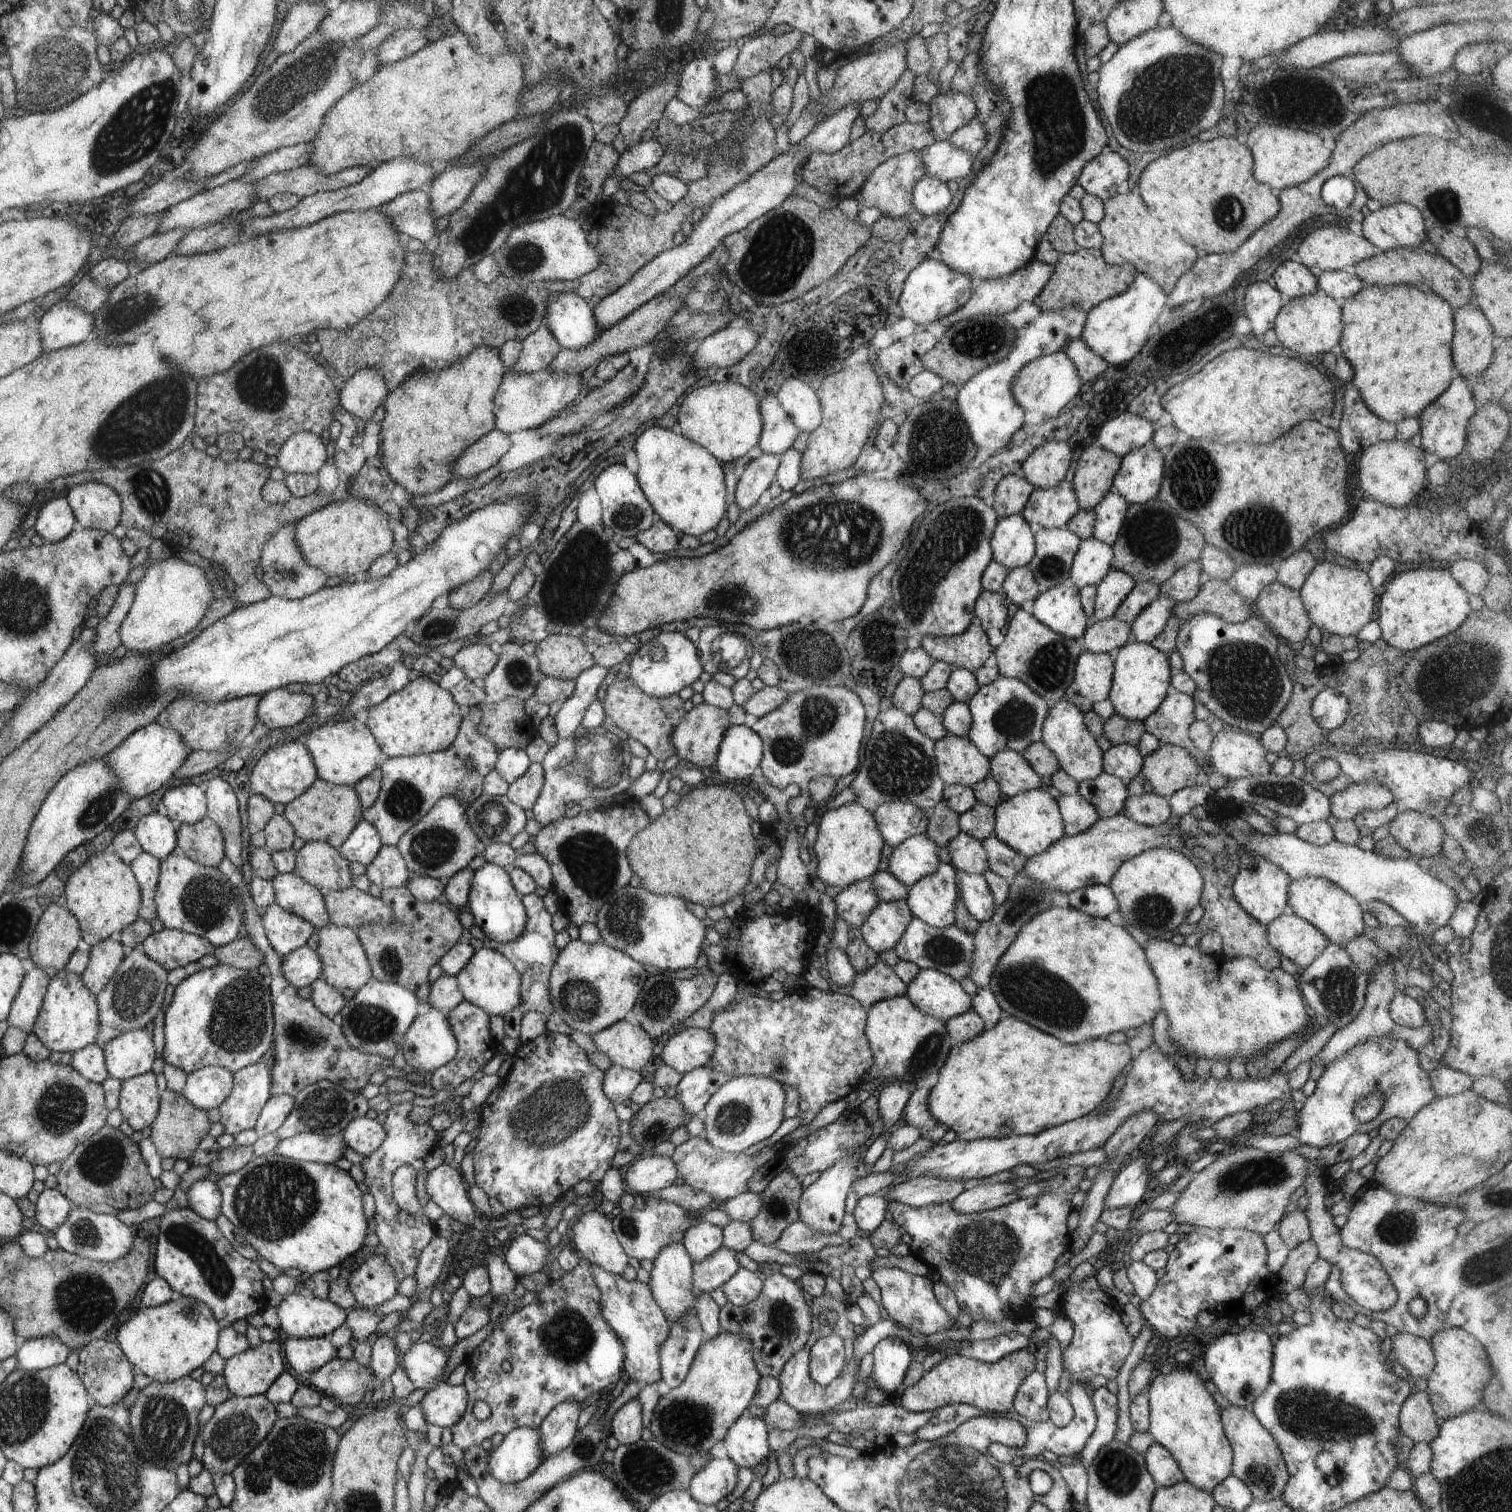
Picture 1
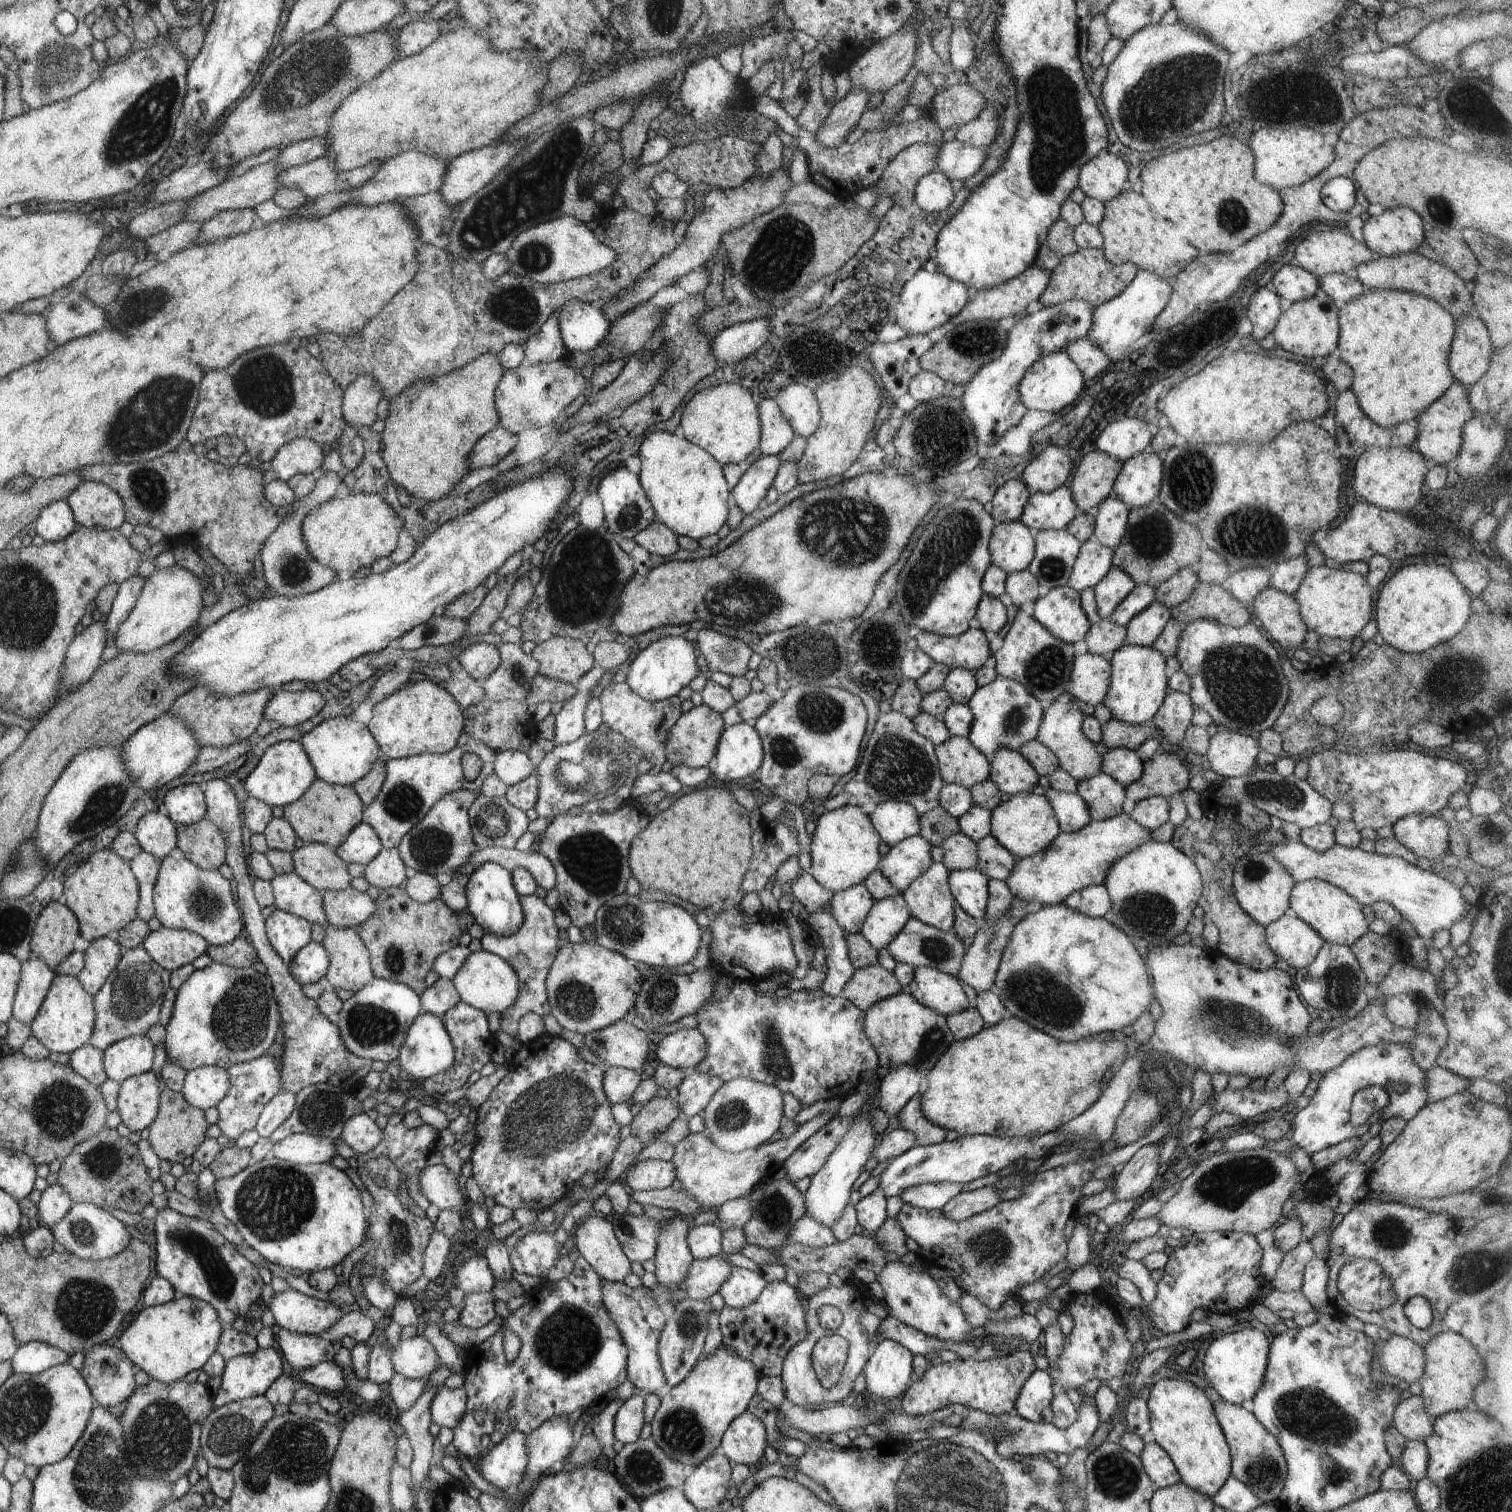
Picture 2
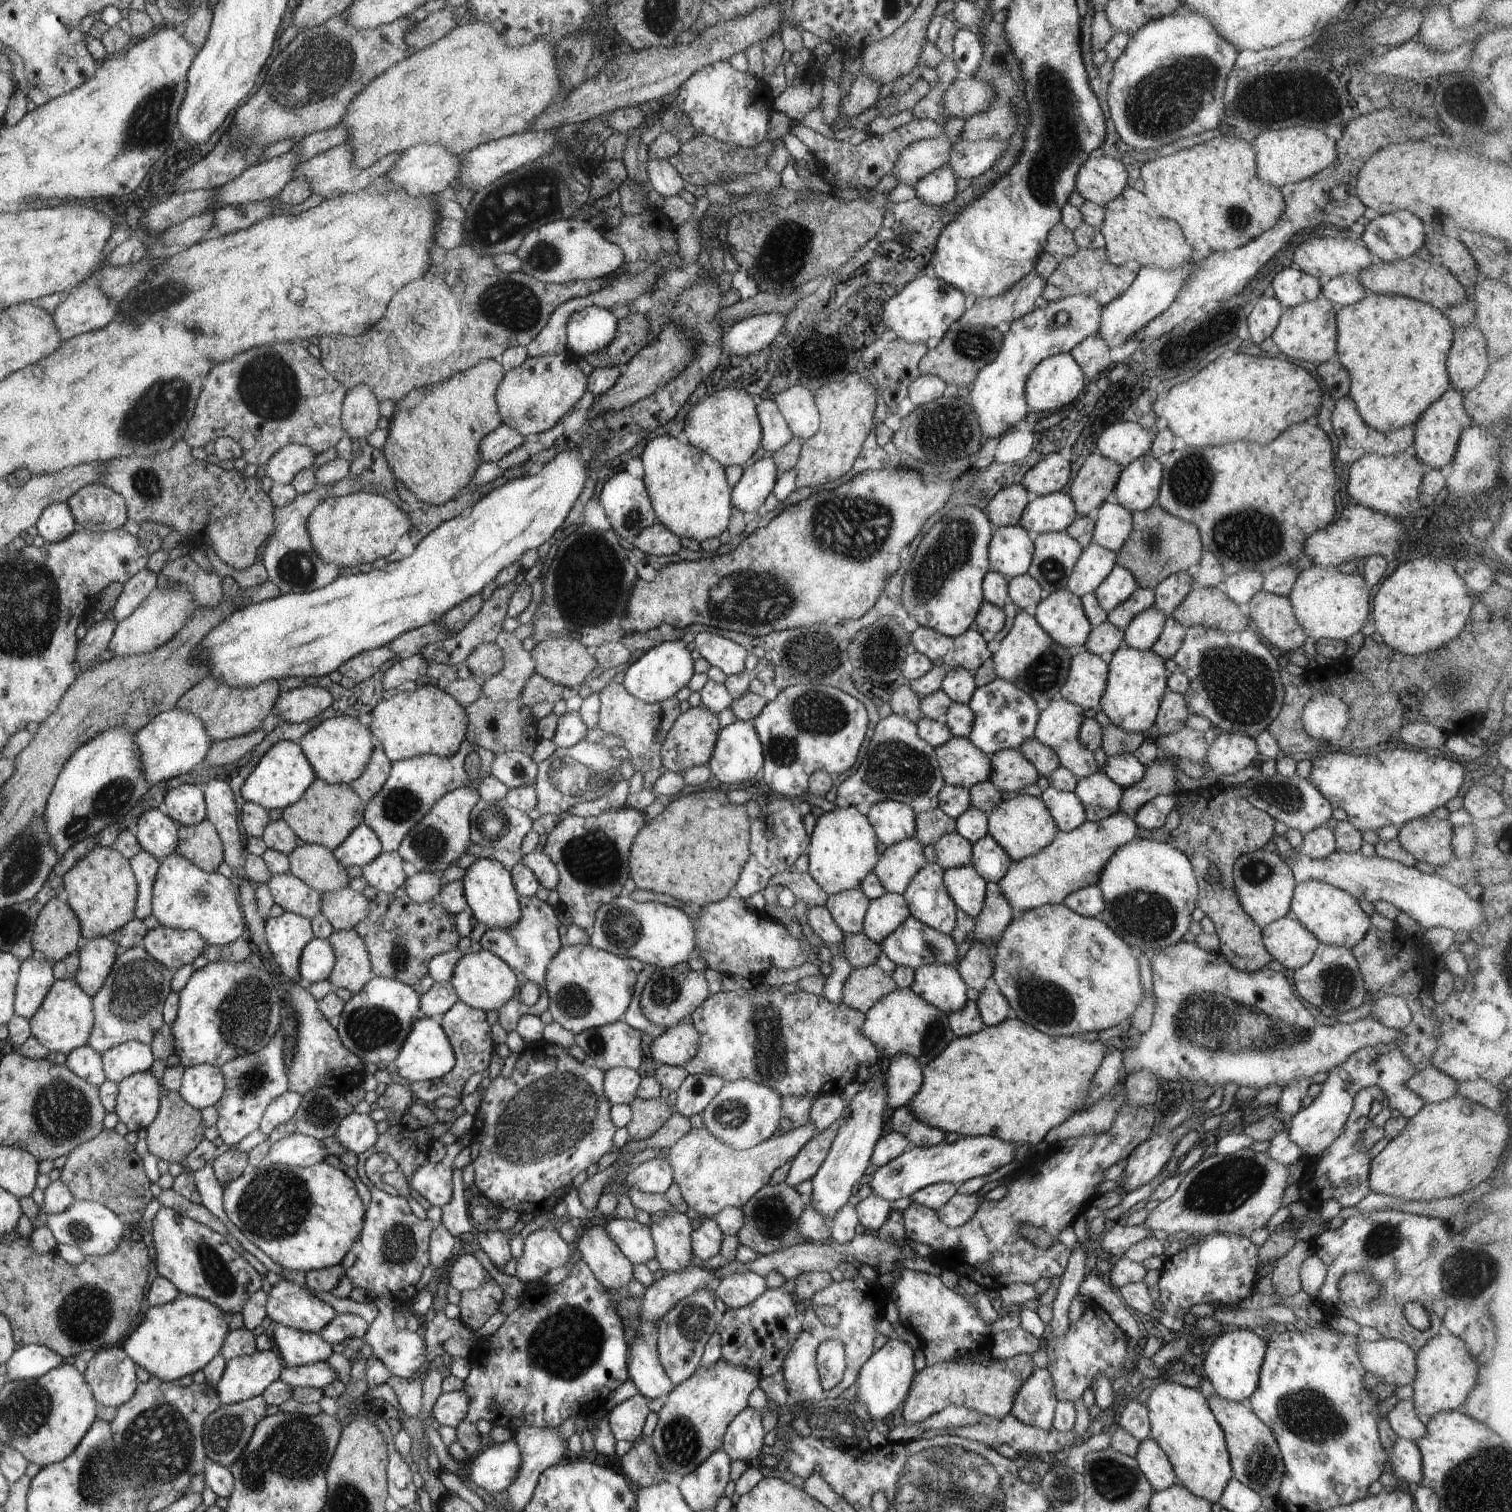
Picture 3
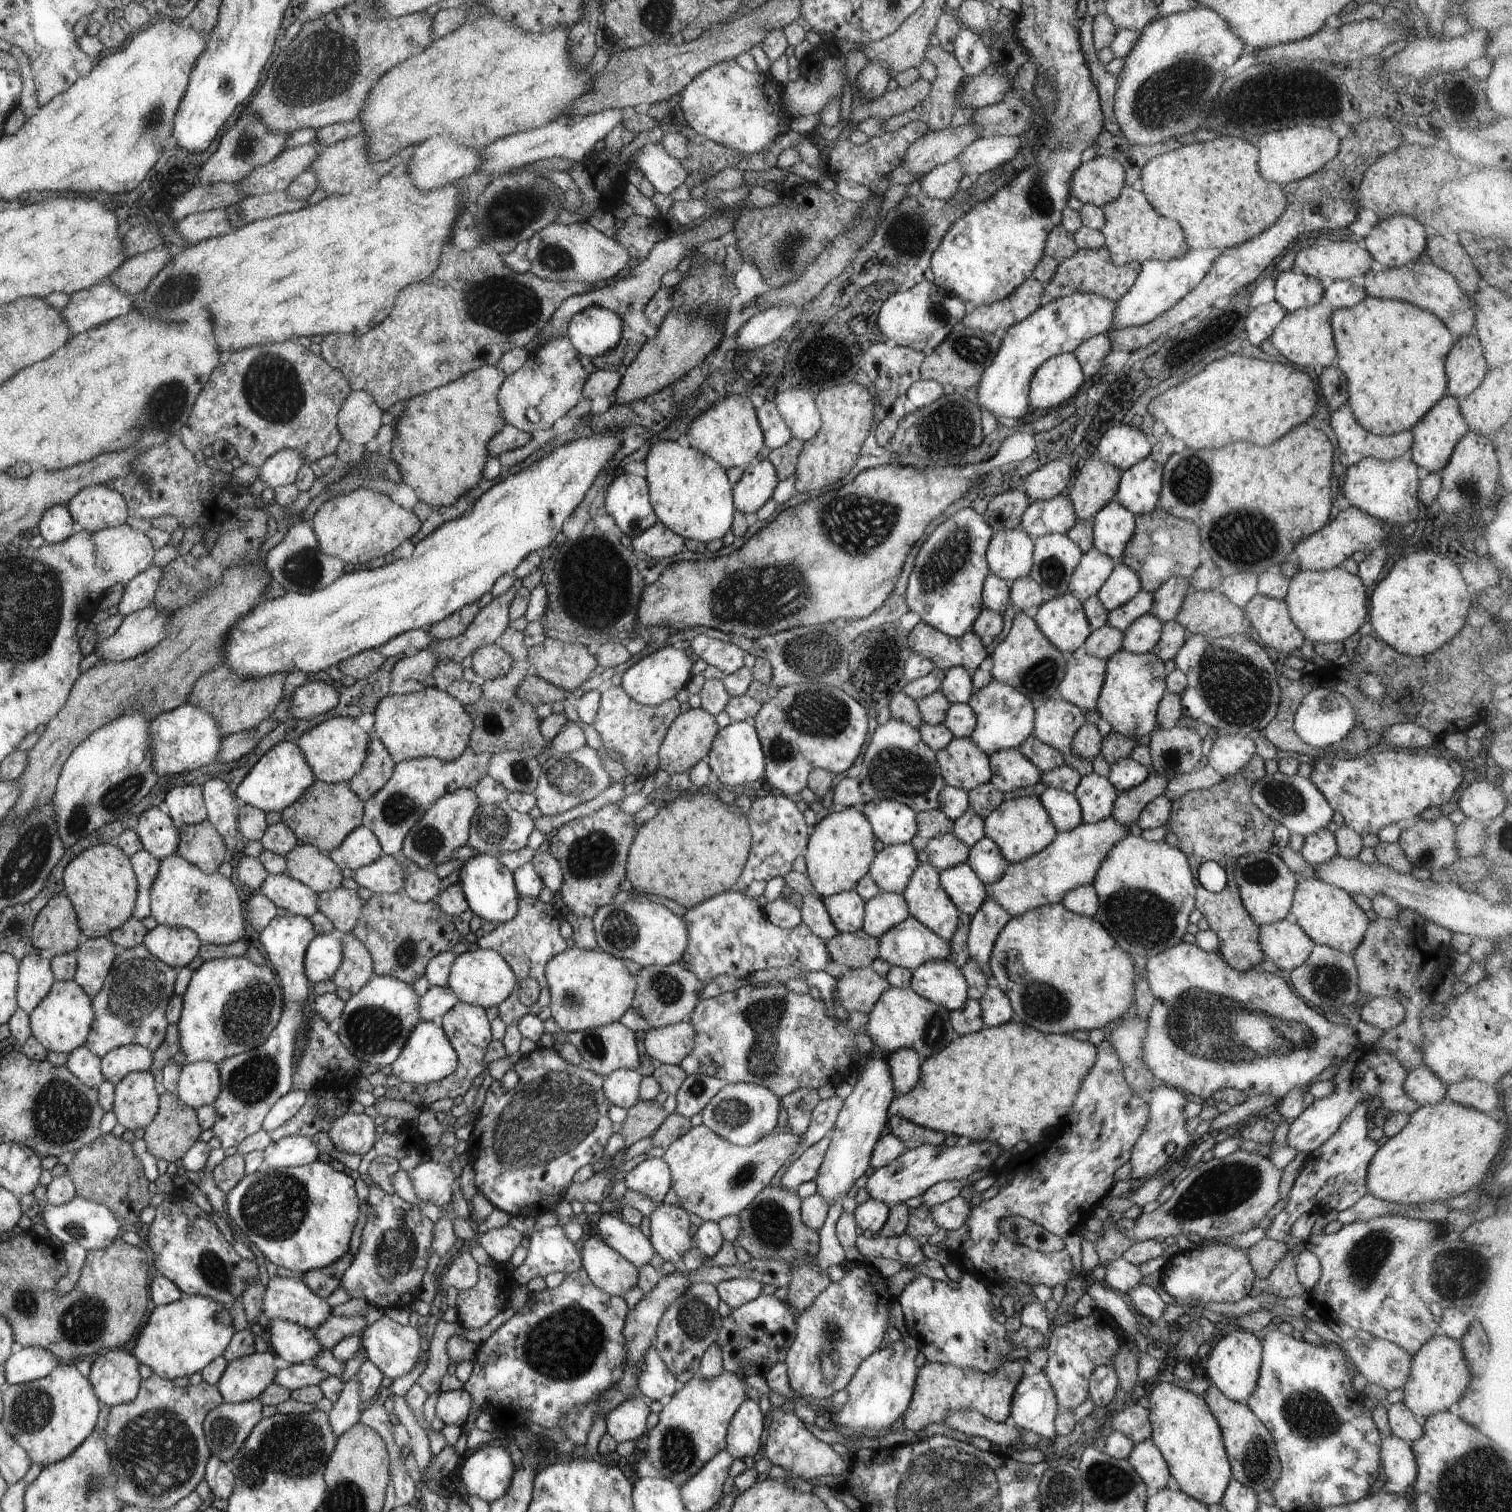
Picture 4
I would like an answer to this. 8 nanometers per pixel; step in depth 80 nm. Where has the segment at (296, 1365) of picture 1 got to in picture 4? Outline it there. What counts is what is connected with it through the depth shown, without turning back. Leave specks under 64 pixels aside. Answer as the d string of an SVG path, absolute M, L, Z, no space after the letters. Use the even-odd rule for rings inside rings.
M270 1320L269 1343L288 1364L302 1363L309 1365L321 1352L322 1345L318 1342L315 1332L300 1325L283 1321Z

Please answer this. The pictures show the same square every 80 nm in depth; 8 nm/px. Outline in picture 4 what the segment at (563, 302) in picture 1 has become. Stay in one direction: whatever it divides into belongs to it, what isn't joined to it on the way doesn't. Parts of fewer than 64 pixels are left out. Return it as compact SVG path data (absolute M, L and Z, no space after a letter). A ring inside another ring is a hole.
M589 306L571 318L566 336L580 354L593 359L621 341L623 328L624 320L615 311Z

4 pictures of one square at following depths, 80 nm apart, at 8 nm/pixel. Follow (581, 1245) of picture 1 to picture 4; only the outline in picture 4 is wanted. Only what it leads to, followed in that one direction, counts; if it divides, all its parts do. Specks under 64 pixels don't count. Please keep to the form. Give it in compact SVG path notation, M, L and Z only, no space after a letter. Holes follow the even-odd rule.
M593 1235L583 1242L582 1266L590 1274L595 1285L609 1295L623 1294L637 1286L637 1266L622 1256L602 1237Z

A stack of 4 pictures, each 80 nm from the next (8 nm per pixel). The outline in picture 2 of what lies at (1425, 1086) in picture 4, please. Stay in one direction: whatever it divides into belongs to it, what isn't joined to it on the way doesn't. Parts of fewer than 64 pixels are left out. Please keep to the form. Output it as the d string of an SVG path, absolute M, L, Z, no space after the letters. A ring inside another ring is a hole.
M1438 1064L1425 1072L1425 1089L1429 1094L1430 1101L1442 1100L1458 1093L1465 1093L1470 1085L1471 1080L1469 1078L1442 1068Z

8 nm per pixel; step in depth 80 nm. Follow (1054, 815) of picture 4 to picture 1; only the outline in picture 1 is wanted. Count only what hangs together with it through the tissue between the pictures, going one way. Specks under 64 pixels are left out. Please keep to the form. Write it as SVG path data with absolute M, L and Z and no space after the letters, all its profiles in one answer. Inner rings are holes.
M1080 793L1061 795L1058 806L1065 824L1065 834L1069 837L1086 832L1101 816Z

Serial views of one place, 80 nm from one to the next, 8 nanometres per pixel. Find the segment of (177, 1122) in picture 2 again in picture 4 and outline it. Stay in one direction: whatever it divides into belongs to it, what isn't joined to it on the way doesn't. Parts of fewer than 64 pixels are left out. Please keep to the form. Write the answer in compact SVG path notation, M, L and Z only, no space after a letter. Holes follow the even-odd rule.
M166 1092L161 1096L159 1113L149 1125L145 1126L144 1132L143 1139L146 1141L148 1152L158 1160L163 1158L166 1162L175 1163L174 1158L185 1156L197 1144L196 1140L198 1140L202 1128L196 1118L196 1109L182 1102L176 1092Z

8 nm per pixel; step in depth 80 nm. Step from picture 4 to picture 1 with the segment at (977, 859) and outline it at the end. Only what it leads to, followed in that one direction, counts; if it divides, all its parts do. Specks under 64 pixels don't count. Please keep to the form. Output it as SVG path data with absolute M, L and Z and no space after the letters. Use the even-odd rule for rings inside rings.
M995 834L983 843L987 850L988 869L1003 876L1010 884L1013 878L1023 870L1029 857L1011 849Z

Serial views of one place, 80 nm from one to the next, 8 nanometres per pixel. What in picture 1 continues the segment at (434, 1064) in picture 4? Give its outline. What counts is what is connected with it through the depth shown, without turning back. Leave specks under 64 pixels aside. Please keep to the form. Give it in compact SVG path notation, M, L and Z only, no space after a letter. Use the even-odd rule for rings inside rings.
M427 1006L421 1017L417 1017L409 1026L405 1034L405 1041L401 1044L406 1064L412 1066L414 1072L431 1072L438 1070L442 1065L449 1063L457 1056L460 1048L457 1037L453 1031L453 1025L449 1021L448 1014L432 1006Z

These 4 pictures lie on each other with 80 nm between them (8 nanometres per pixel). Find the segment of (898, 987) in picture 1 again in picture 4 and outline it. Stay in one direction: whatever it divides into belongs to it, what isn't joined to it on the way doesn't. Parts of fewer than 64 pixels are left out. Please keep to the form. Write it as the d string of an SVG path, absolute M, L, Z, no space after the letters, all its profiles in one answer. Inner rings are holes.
M872 967L845 969L837 978L836 997L848 1011L868 1014L891 982L878 975Z

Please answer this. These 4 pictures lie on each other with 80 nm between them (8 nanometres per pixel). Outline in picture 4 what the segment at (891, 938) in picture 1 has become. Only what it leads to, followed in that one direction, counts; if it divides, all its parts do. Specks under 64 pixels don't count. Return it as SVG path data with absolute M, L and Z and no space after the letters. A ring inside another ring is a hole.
M880 891L874 898L865 901L865 915L862 929L866 934L880 939L885 932L899 925L908 917L910 917L909 908L902 893Z

